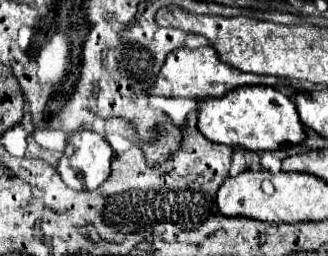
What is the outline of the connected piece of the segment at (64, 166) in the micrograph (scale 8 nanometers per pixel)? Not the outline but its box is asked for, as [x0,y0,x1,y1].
[58,128,112,190]

